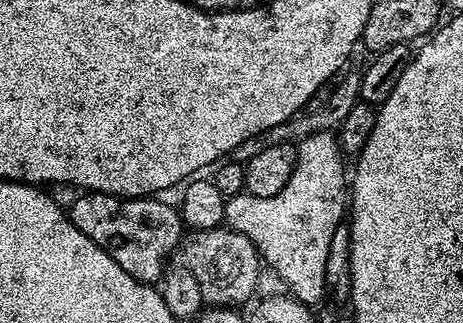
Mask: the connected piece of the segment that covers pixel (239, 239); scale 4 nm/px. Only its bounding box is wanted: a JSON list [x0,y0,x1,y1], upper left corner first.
[183,225,263,307]

